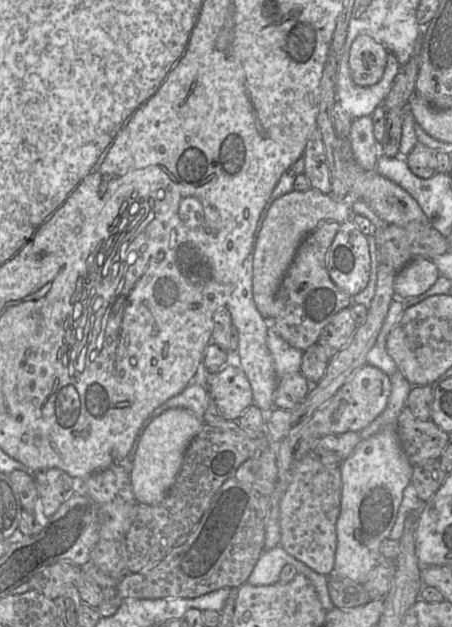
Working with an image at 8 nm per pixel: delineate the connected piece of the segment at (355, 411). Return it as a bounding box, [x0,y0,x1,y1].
[264,363,391,551]

